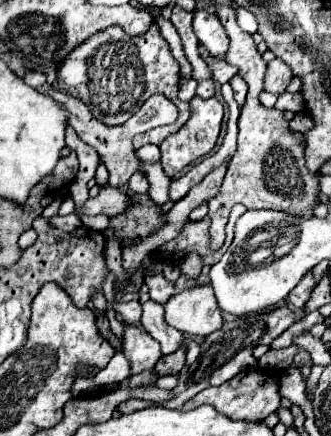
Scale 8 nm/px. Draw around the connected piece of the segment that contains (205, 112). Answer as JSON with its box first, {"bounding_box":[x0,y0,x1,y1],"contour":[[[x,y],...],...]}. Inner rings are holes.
{"bounding_box":[159,96,223,178],"contour":[[[195,96],[191,102],[191,118],[189,122],[173,136],[165,138],[165,142],[159,144],[159,150],[161,150],[161,166],[165,170],[165,174],[169,178],[175,178],[185,166],[193,164],[197,158],[205,156],[211,152],[211,148],[215,146],[217,142],[217,136],[219,136],[219,128],[221,128],[221,120],[223,120],[223,106],[217,98],[209,98],[209,100],[203,100],[199,96]]]}

